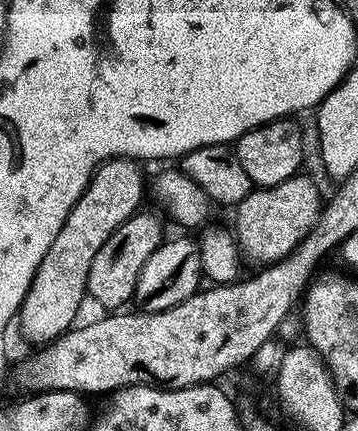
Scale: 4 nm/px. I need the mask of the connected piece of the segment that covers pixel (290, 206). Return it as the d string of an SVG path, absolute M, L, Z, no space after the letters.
M298 173L274 187L257 187L251 190L235 207L235 238L242 256L246 260L254 259L257 265L278 263L311 233L321 217L322 206L323 195L321 199L320 189L305 173Z

